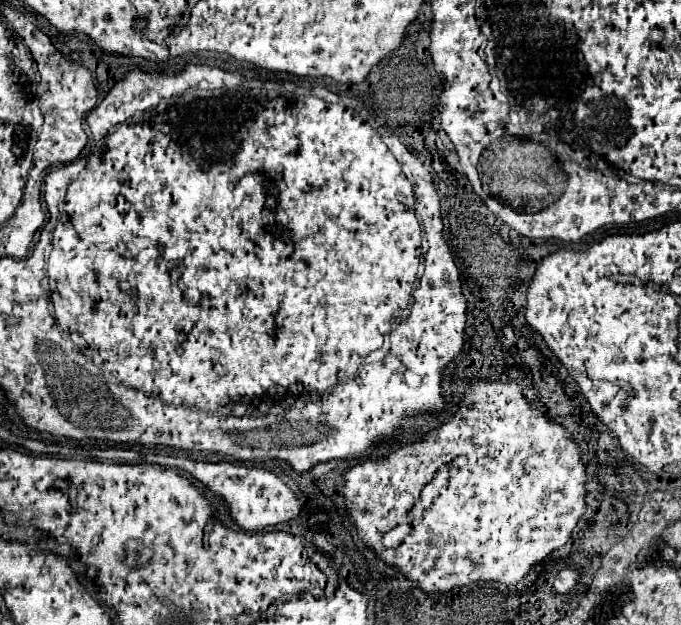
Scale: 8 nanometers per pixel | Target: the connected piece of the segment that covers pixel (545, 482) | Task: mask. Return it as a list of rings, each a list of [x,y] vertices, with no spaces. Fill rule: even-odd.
[[[476,382],[476,386],[471,386],[471,387],[469,387],[469,388],[468,388],[468,389],[467,389],[467,391],[466,391],[466,392],[465,392],[465,394],[464,394],[464,398],[463,398],[463,399],[462,399],[462,402],[461,402],[461,404],[460,404],[460,408],[459,408],[459,411],[458,411],[458,413],[457,413],[457,416],[453,416],[453,417],[452,417],[452,419],[451,419],[451,420],[450,420],[450,421],[448,421],[448,422],[446,422],[446,423],[444,423],[444,424],[443,424],[443,425],[442,425],[442,426],[441,426],[441,427],[440,427],[440,428],[439,428],[439,429],[438,429],[438,430],[437,430],[437,432],[432,432],[432,433],[431,433],[431,432],[430,432],[430,433],[427,433],[427,434],[426,434],[426,435],[425,435],[425,436],[424,436],[424,437],[423,437],[423,438],[422,438],[422,440],[419,440],[419,441],[416,441],[416,442],[412,442],[412,443],[411,443],[411,444],[412,444],[412,446],[402,446],[402,448],[400,448],[400,450],[398,450],[398,452],[394,452],[394,454],[390,454],[390,456],[386,456],[386,458],[382,458],[382,460],[378,460],[378,462],[370,462],[370,460],[366,460],[366,462],[362,462],[362,464],[358,464],[358,466],[354,466],[354,468],[350,468],[350,470],[348,470],[348,472],[346,472],[346,486],[344,486],[344,498],[346,498],[346,506],[348,506],[348,512],[350,512],[350,516],[352,516],[352,520],[354,520],[354,524],[356,524],[356,528],[358,528],[358,534],[360,534],[360,536],[362,536],[362,540],[364,540],[364,542],[368,542],[368,544],[370,544],[370,546],[372,546],[372,550],[374,550],[374,552],[376,552],[376,556],[378,556],[378,558],[382,558],[382,560],[384,560],[384,562],[386,562],[386,564],[394,564],[394,566],[398,566],[398,568],[400,568],[400,570],[402,570],[402,574],[404,574],[404,576],[406,576],[406,578],[410,578],[410,580],[412,580],[412,582],[414,582],[414,586],[418,586],[418,588],[422,588],[422,590],[424,590],[424,592],[448,592],[448,590],[452,590],[452,588],[454,588],[454,586],[466,586],[466,584],[470,584],[470,582],[479,582],[479,581],[480,581],[480,582],[496,582],[496,584],[504,584],[504,586],[506,586],[506,587],[510,587],[510,586],[514,586],[514,584],[517,584],[517,583],[518,583],[518,580],[520,580],[520,578],[522,578],[522,576],[524,576],[524,574],[526,574],[526,572],[528,572],[528,570],[530,570],[530,568],[532,568],[532,566],[534,566],[534,564],[536,564],[536,562],[540,562],[540,560],[544,560],[544,558],[546,558],[546,556],[548,556],[548,554],[546,554],[546,552],[548,552],[548,550],[550,550],[550,552],[554,552],[554,550],[556,550],[556,548],[558,548],[558,546],[562,546],[562,544],[564,544],[564,542],[566,542],[566,540],[568,540],[568,538],[570,538],[570,534],[572,534],[572,530],[574,530],[574,526],[576,526],[576,522],[578,522],[578,518],[580,518],[580,516],[582,516],[582,514],[584,514],[584,496],[586,496],[586,490],[584,490],[584,482],[586,482],[586,476],[584,476],[584,464],[582,464],[582,462],[580,462],[580,448],[578,448],[578,446],[576,446],[576,444],[574,444],[574,442],[572,442],[572,440],[570,440],[570,434],[568,434],[568,432],[566,432],[566,430],[564,430],[564,428],[562,428],[562,426],[558,426],[558,424],[554,424],[554,422],[550,422],[550,420],[548,420],[548,418],[546,418],[546,416],[544,416],[544,414],[542,414],[542,412],[540,412],[540,410],[536,410],[536,408],[532,408],[532,406],[528,406],[528,404],[526,404],[526,400],[524,400],[524,396],[522,396],[522,390],[520,390],[520,388],[518,388],[518,386],[516,386],[516,384],[514,384],[514,382],[508,382],[508,384],[504,384],[504,382],[488,382],[488,384],[484,384],[484,382]],[[454,467],[455,467],[455,469],[459,469],[459,468],[460,468],[460,470],[456,470],[456,472],[454,472],[454,474],[452,474],[452,478],[450,478],[450,484],[448,484],[448,488],[446,488],[446,490],[444,490],[444,492],[442,492],[442,494],[440,494],[440,496],[438,496],[438,495],[439,495],[439,492],[440,492],[440,487],[443,487],[443,486],[446,486],[446,484],[447,484],[447,483],[448,483],[448,480],[449,480],[449,474],[450,474],[450,472],[451,472],[451,471],[452,471],[452,470],[453,470],[453,468],[454,468]],[[423,513],[424,513],[424,518],[422,518],[422,520],[420,520],[420,522],[418,522],[418,524],[416,524],[416,526],[414,526],[414,528],[412,528],[412,534],[410,534],[410,533],[411,533],[411,527],[410,527],[410,525],[409,525],[409,524],[404,524],[404,522],[410,522],[410,520],[414,520],[414,519],[418,519],[418,518],[421,518],[421,517],[422,517],[422,515],[423,515]]]

